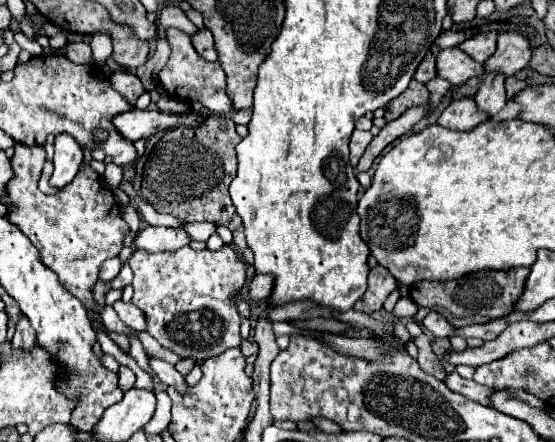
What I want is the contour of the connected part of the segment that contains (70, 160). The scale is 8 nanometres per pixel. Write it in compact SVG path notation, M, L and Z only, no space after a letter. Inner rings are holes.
M69 134L55 136L55 156L53 156L55 172L49 180L49 184L53 188L67 186L75 178L81 162L83 162L83 150L81 150L79 142Z

